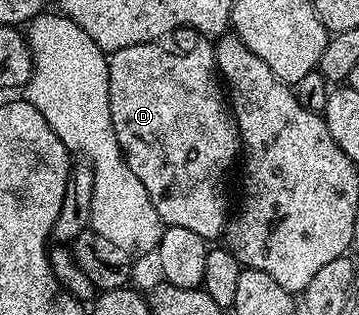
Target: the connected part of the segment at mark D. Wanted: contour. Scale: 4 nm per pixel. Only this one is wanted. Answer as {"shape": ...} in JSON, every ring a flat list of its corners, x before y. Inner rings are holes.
{"shape":[[179,27,176,31,166,33,154,41,146,41,142,45,130,45,126,49,111,52,108,61,108,76,110,77,110,117,114,121,114,133,118,137,118,145,124,154,124,160,130,165,134,177,142,181,146,193,150,193,150,201,154,201,154,209,158,209,160,222,178,229,191,229,206,241,216,241,225,234,230,210,228,211,228,195,224,192,224,178,242,151,240,130,236,127,236,119,232,116,231,106,226,98,225,88,216,70,216,49,209,36,195,31,192,27]]}

